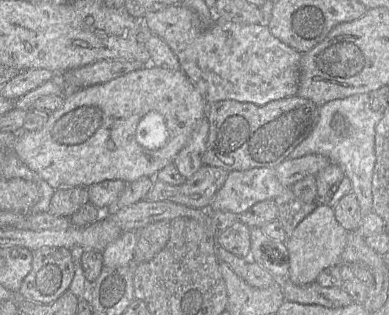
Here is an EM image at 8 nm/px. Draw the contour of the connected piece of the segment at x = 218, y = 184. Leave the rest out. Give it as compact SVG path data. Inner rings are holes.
M202 165L193 176L180 185L155 180L144 200L168 201L208 210L214 196L224 185L228 173L221 168Z

